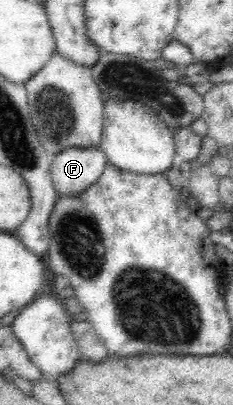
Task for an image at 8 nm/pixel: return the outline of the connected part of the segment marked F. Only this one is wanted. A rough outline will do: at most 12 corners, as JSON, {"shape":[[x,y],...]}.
{"shape":[[66,147],[51,160],[59,195],[96,184],[108,161],[98,147]]}

